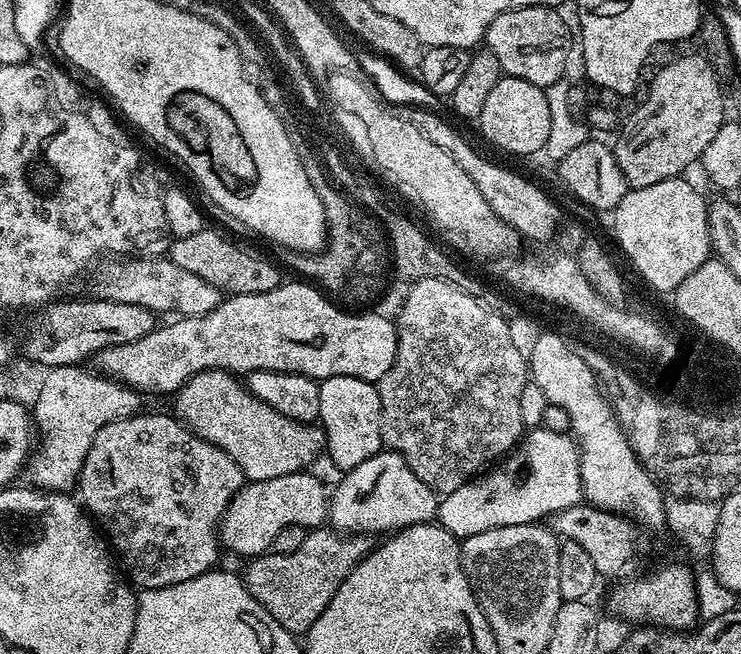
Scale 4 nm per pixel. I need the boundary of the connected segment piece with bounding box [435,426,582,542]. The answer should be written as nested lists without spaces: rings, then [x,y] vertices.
[[[543,426],[531,429],[495,466],[473,476],[462,486],[458,486],[458,490],[443,493],[436,505],[435,519],[440,527],[462,542],[474,534],[482,534],[482,530],[544,522],[557,512],[581,503],[580,452],[573,444],[573,437],[564,432],[555,432]]]

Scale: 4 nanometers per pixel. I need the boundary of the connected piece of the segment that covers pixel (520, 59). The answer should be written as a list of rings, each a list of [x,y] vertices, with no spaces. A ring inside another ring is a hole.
[[[526,6],[506,10],[506,14],[498,14],[498,18],[490,22],[483,43],[487,51],[498,58],[498,66],[503,75],[522,78],[522,82],[534,82],[534,86],[545,90],[565,79],[568,51],[574,48],[574,32],[568,29],[567,22],[560,14],[555,8]]]

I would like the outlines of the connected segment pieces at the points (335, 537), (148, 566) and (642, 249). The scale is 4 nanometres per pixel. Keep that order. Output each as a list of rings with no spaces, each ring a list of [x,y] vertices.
[[[332,528],[311,529],[298,549],[290,554],[268,551],[253,557],[242,579],[251,596],[283,629],[295,636],[305,635],[330,599],[337,593],[346,575],[369,555],[374,542],[367,533],[339,533]]]
[[[148,412],[145,416],[139,415],[124,416],[120,420],[115,420],[106,426],[102,426],[102,430],[98,430],[98,434],[86,454],[84,465],[80,471],[78,493],[80,492],[81,497],[79,496],[79,499],[82,501],[83,507],[90,513],[91,519],[102,529],[107,543],[109,545],[112,543],[116,547],[117,553],[115,552],[115,555],[118,560],[118,555],[120,555],[120,560],[124,563],[124,568],[128,571],[129,578],[133,580],[131,583],[137,589],[143,590],[146,588],[174,586],[178,582],[190,582],[190,578],[198,578],[217,567],[216,559],[219,558],[220,552],[222,553],[222,545],[218,535],[220,519],[224,516],[224,512],[234,498],[234,494],[240,492],[246,481],[242,470],[238,466],[238,462],[234,462],[234,458],[230,458],[230,454],[226,454],[226,450],[222,450],[218,446],[206,442],[198,434],[194,434],[184,425],[184,421],[175,415],[163,416],[160,412]]]
[[[675,176],[654,186],[629,188],[618,202],[616,216],[616,240],[628,255],[636,272],[656,292],[675,293],[678,285],[702,262],[710,259],[712,243],[708,229],[709,201],[690,181]]]

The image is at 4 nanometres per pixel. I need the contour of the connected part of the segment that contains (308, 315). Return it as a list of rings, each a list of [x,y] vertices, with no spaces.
[[[281,286],[261,296],[225,295],[210,314],[176,318],[173,324],[161,323],[150,334],[134,342],[102,350],[94,358],[95,371],[101,376],[109,376],[111,380],[119,380],[128,388],[135,388],[141,394],[175,394],[185,382],[194,378],[194,374],[215,368],[233,374],[285,372],[308,376],[317,382],[335,376],[379,382],[396,361],[398,334],[395,323],[376,312],[343,312],[327,300],[329,297],[319,287],[308,287],[312,288]]]

